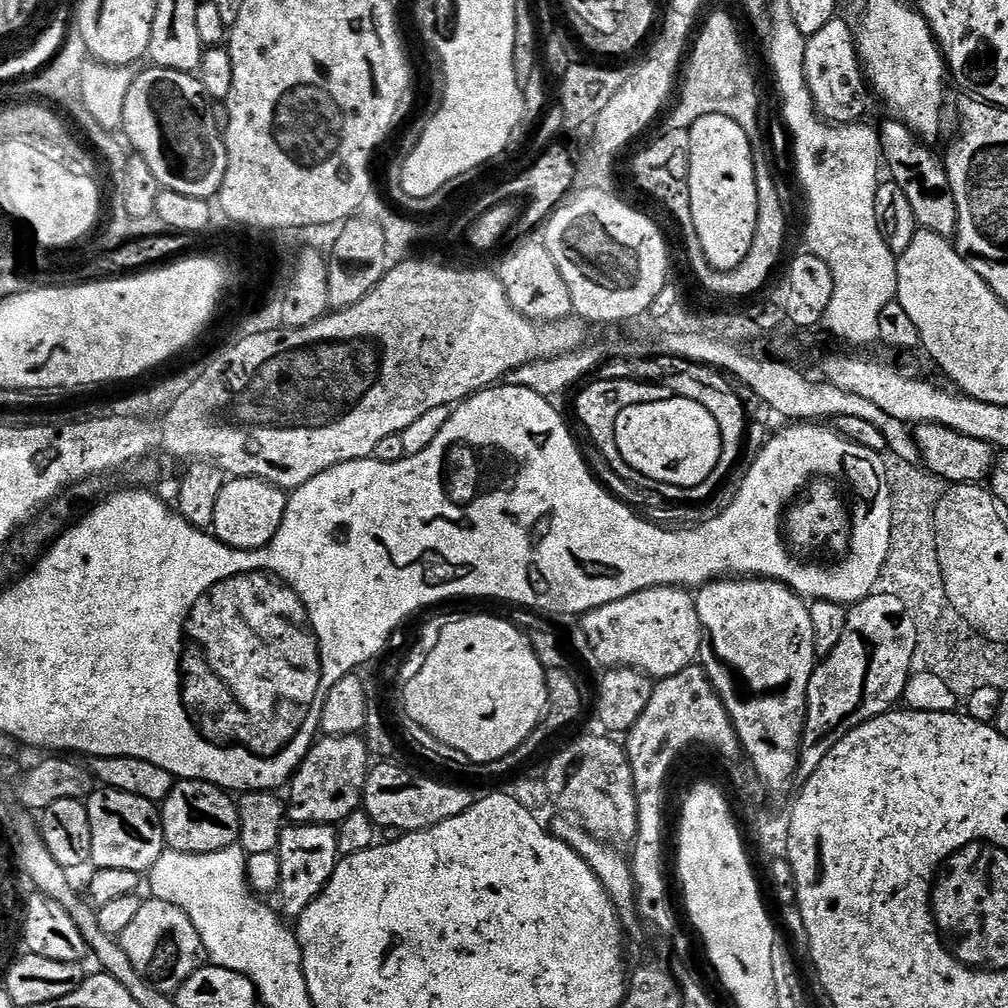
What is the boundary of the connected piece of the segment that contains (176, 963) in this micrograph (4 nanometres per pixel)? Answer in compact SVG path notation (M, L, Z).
M145 899L138 915L118 939L126 958L134 962L134 970L138 970L138 974L142 974L142 978L150 981L159 992L175 994L190 974L206 964L202 934L198 934L194 922L186 918L184 911L178 910L178 906L170 906L170 902Z

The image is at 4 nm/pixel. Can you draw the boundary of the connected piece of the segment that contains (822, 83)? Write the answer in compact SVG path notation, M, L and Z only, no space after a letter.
M835 18L807 37L804 77L816 110L829 124L855 124L865 119L870 88L866 83L860 56L856 53L856 34L853 25Z

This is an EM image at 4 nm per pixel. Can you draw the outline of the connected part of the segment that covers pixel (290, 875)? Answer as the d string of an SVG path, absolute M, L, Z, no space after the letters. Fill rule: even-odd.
M289 823L281 830L281 838L275 853L281 871L278 889L279 911L285 917L299 918L306 910L306 906L310 906L310 902L314 902L314 898L318 898L318 894L322 894L322 890L334 874L336 865L342 859L338 850L336 828L331 824Z

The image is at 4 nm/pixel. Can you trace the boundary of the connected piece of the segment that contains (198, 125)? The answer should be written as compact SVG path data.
M148 66L135 77L126 95L122 132L128 135L127 143L136 147L133 148L135 155L141 156L146 166L154 170L154 178L158 178L161 188L203 200L212 200L219 193L226 178L226 146L221 125L216 125L212 117L211 106L203 82L193 73Z

